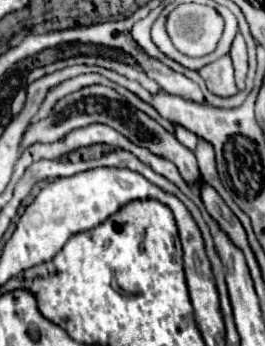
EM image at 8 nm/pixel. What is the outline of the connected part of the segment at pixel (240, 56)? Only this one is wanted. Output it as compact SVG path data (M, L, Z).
M240 33L232 41L230 57L232 57L232 63L234 63L234 71L236 71L236 85L242 91L244 89L246 71L248 71L248 55L246 55L246 43L244 43L244 39L242 39Z

